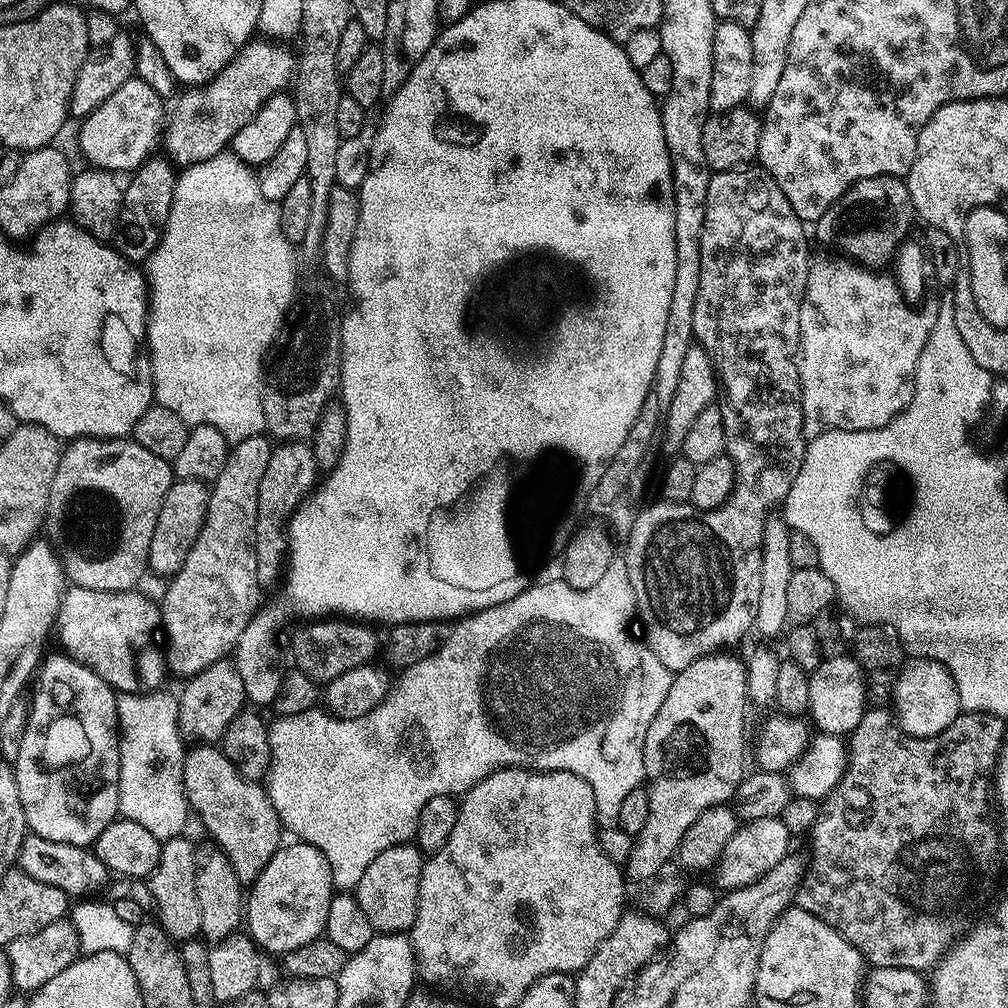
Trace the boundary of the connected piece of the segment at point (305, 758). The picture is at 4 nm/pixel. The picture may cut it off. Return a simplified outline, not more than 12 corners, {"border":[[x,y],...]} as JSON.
{"border":[[613,559],[455,623],[388,699],[271,721],[337,889],[500,768],[644,779],[673,673]]}

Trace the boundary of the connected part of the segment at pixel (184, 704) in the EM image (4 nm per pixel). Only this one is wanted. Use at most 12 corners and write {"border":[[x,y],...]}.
{"border":[[225,658],[187,677],[180,730],[220,742],[245,711],[242,678]]}

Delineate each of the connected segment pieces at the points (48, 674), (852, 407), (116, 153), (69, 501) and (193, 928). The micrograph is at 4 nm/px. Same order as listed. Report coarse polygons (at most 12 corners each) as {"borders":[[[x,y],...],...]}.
{"borders":[[[67,654],[18,758],[31,835],[87,849],[120,811],[117,693]],[[813,267],[804,435],[912,400],[935,315],[888,274]],[[122,82],[79,124],[91,167],[131,174],[166,124],[154,85]],[[131,438],[60,453],[46,532],[75,587],[131,592],[171,463]],[[181,834],[161,843],[146,880],[164,933],[197,939],[198,851]]]}

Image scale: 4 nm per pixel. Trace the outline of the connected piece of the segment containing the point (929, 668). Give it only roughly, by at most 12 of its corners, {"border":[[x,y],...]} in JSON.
{"border":[[936,660],[905,665],[893,688],[897,724],[934,737],[962,709]]}

